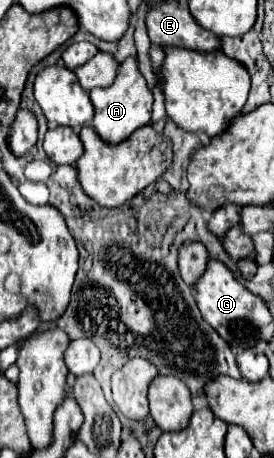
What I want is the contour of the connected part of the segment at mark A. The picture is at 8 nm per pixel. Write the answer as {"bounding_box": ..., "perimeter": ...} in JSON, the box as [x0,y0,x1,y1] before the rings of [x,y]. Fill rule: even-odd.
{"bounding_box":[90,56,154,144],"perimeter":[[[130,56],[128,60],[124,60],[120,64],[118,76],[116,76],[112,86],[108,86],[108,88],[92,88],[90,98],[92,98],[94,110],[96,110],[90,126],[108,144],[118,144],[118,142],[126,140],[136,128],[150,124],[154,98],[152,98],[152,92],[150,92],[150,88],[146,84],[146,78],[140,72],[140,64],[138,64],[136,56]]]}

